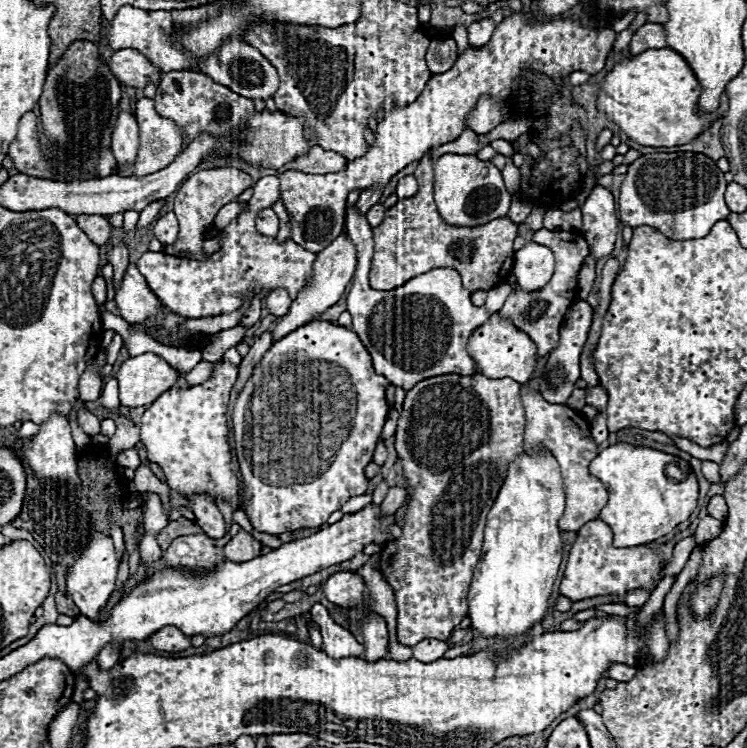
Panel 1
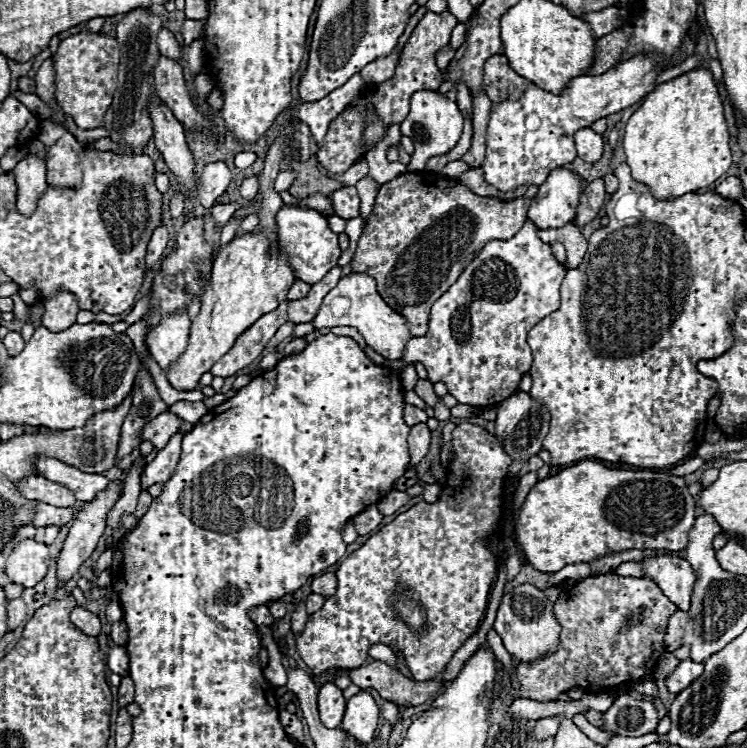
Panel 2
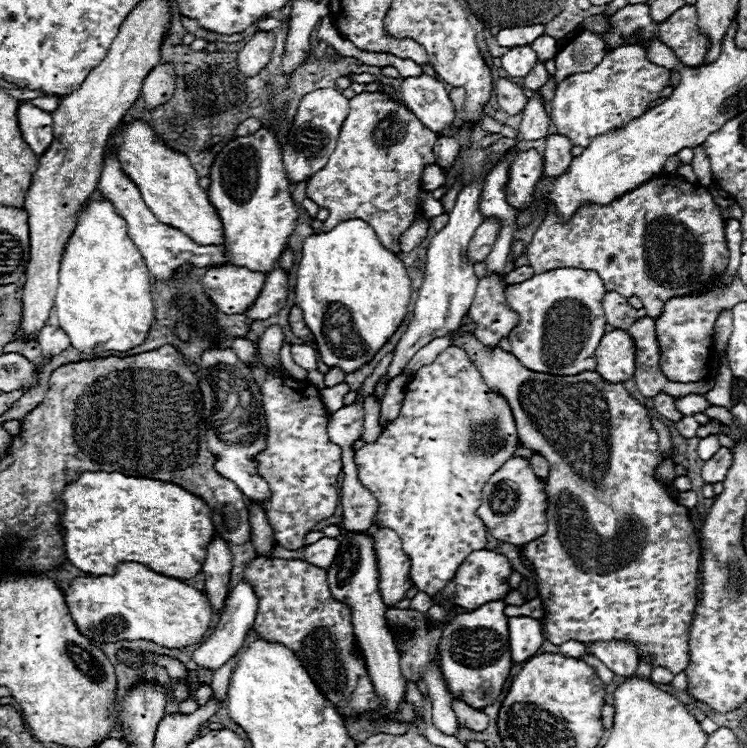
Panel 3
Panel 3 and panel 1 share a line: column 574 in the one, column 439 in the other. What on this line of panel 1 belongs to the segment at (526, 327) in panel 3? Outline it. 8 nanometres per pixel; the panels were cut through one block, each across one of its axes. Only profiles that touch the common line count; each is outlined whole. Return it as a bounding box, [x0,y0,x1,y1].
[346,208,490,390]

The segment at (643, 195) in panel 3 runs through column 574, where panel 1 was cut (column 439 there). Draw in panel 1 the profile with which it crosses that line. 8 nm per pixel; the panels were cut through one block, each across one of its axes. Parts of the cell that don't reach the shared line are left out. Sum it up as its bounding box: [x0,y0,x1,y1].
[370,156,518,292]

